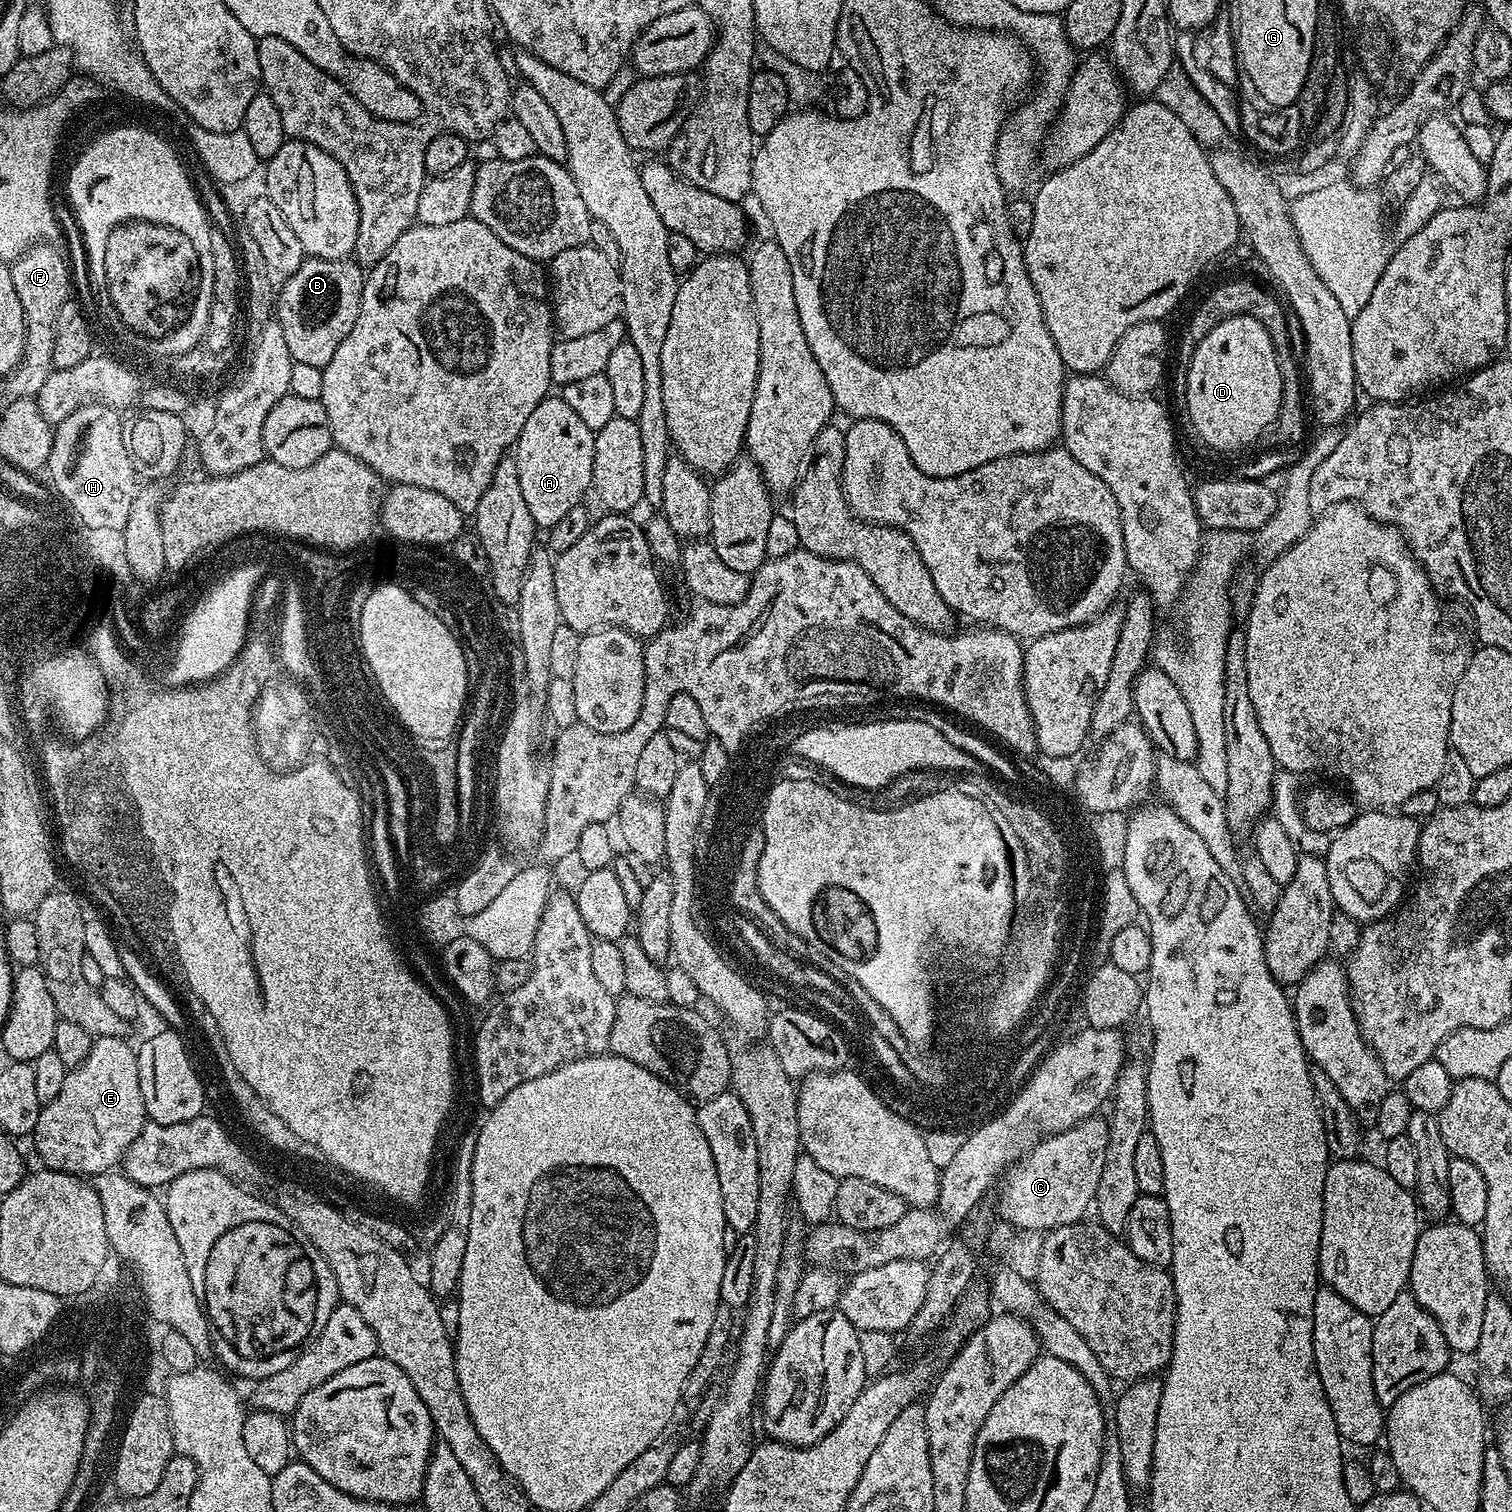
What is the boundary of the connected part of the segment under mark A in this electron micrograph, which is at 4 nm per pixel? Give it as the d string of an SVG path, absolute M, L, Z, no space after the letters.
M549 395L538 406L534 406L534 414L530 414L530 418L526 418L526 426L522 426L522 434L516 439L514 445L514 459L518 466L518 482L522 482L522 498L526 498L526 506L530 509L530 518L536 523L537 529L547 530L552 528L554 522L559 522L566 513L574 510L574 506L582 503L585 499L584 495L589 495L592 486L592 471L594 470L595 441L594 429L586 426L586 422L582 422L582 418L578 418L578 414L574 414L574 410L570 410L570 406L566 406L566 402L559 395Z

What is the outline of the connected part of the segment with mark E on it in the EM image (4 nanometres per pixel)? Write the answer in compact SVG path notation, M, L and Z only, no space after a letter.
M123 1036L93 1039L90 1054L77 1068L70 1068L66 1082L54 1102L43 1105L38 1114L38 1126L30 1137L45 1169L68 1172L81 1178L95 1178L101 1172L113 1171L123 1161L126 1150L143 1130L146 1117L142 1102L142 1086L138 1082L137 1049L127 1044Z

